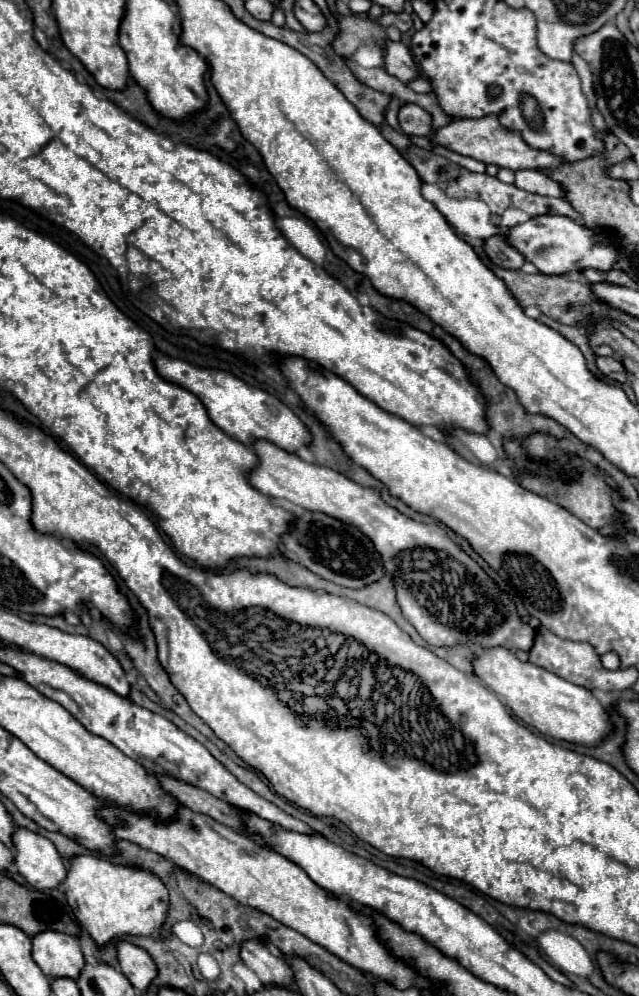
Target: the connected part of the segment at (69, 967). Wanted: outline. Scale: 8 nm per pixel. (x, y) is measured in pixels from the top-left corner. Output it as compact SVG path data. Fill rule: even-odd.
M42 931L42 935L34 935L32 937L32 957L34 961L40 965L40 969L48 975L48 977L70 977L70 979L78 979L80 969L84 967L84 955L80 951L80 945L76 941L76 937L72 935L62 935L58 931Z

